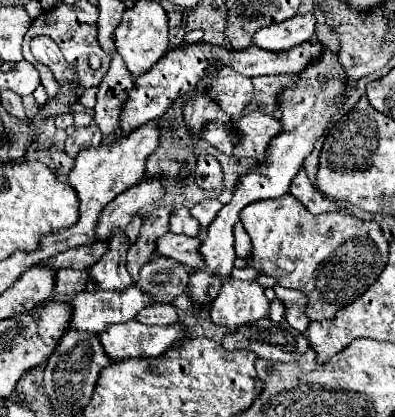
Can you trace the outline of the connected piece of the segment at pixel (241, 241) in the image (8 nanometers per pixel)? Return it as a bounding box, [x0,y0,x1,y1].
[234,221,252,259]

